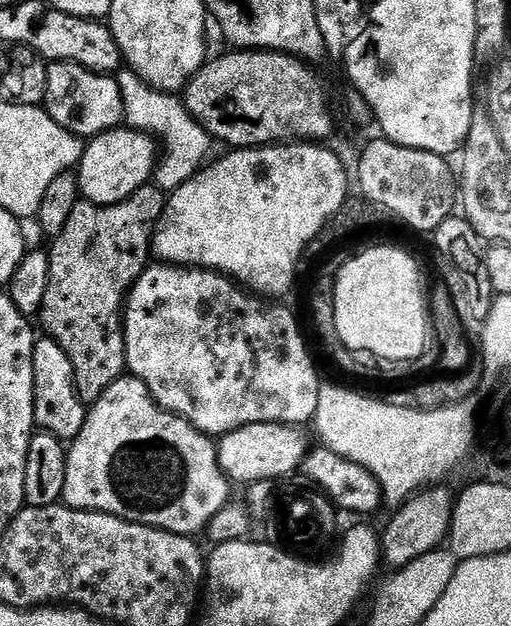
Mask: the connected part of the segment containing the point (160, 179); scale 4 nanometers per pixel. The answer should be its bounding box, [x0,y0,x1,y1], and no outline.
[115,68,213,192]

